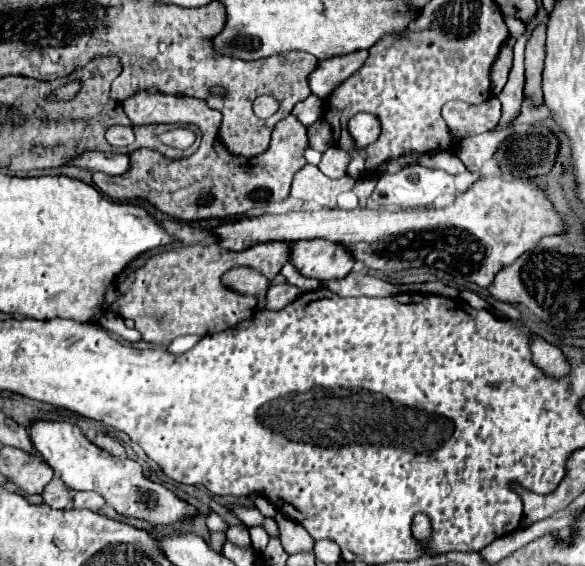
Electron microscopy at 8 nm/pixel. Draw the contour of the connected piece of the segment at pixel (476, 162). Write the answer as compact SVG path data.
M513 128L501 132L485 132L477 136L469 136L459 142L457 156L467 166L469 172L479 172L481 166L493 158L499 146L505 142L505 134L511 134Z

